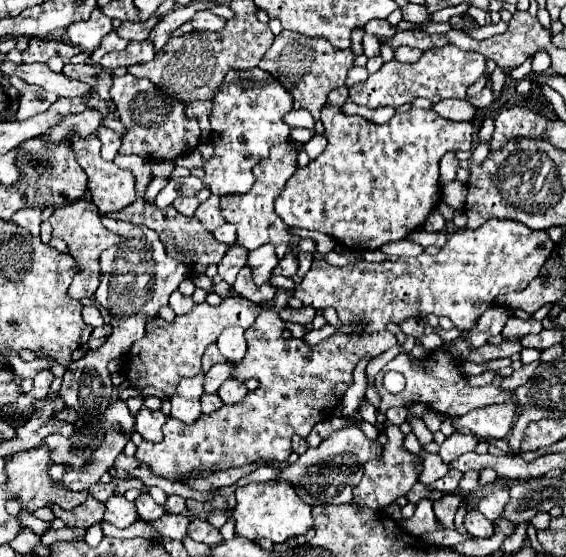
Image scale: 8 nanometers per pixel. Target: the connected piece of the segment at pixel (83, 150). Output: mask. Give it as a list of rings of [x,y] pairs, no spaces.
[[[89,136],[87,140],[71,140],[71,148],[73,148],[75,160],[87,174],[87,190],[101,214],[119,212],[127,204],[131,204],[131,200],[135,200],[135,178],[131,176],[131,170],[123,170],[123,168],[115,166],[113,162],[105,162],[99,154],[99,138],[97,136]]]

